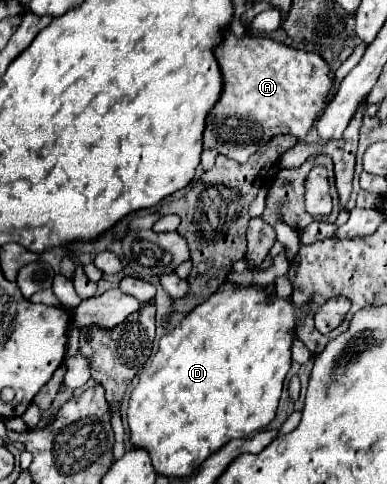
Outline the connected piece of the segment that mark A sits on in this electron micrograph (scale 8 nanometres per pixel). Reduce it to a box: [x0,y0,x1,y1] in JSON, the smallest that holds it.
[203,31,335,163]

